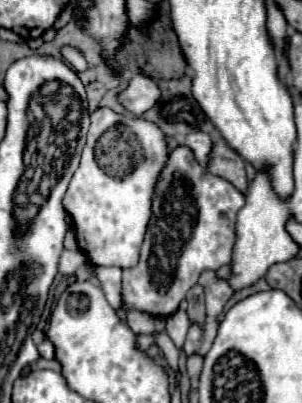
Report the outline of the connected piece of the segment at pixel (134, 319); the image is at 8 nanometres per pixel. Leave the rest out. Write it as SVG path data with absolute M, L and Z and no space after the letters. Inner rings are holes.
M128 309L128 311L126 311L126 321L128 321L128 325L130 325L130 329L132 329L134 333L156 333L152 315L146 315L146 313L142 313L142 311Z

